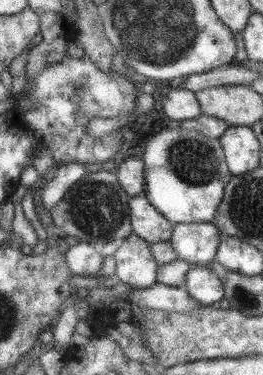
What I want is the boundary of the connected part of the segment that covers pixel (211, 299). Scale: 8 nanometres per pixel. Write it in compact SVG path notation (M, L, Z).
M193 265L184 276L187 293L200 305L214 306L224 297L224 288L211 268Z

